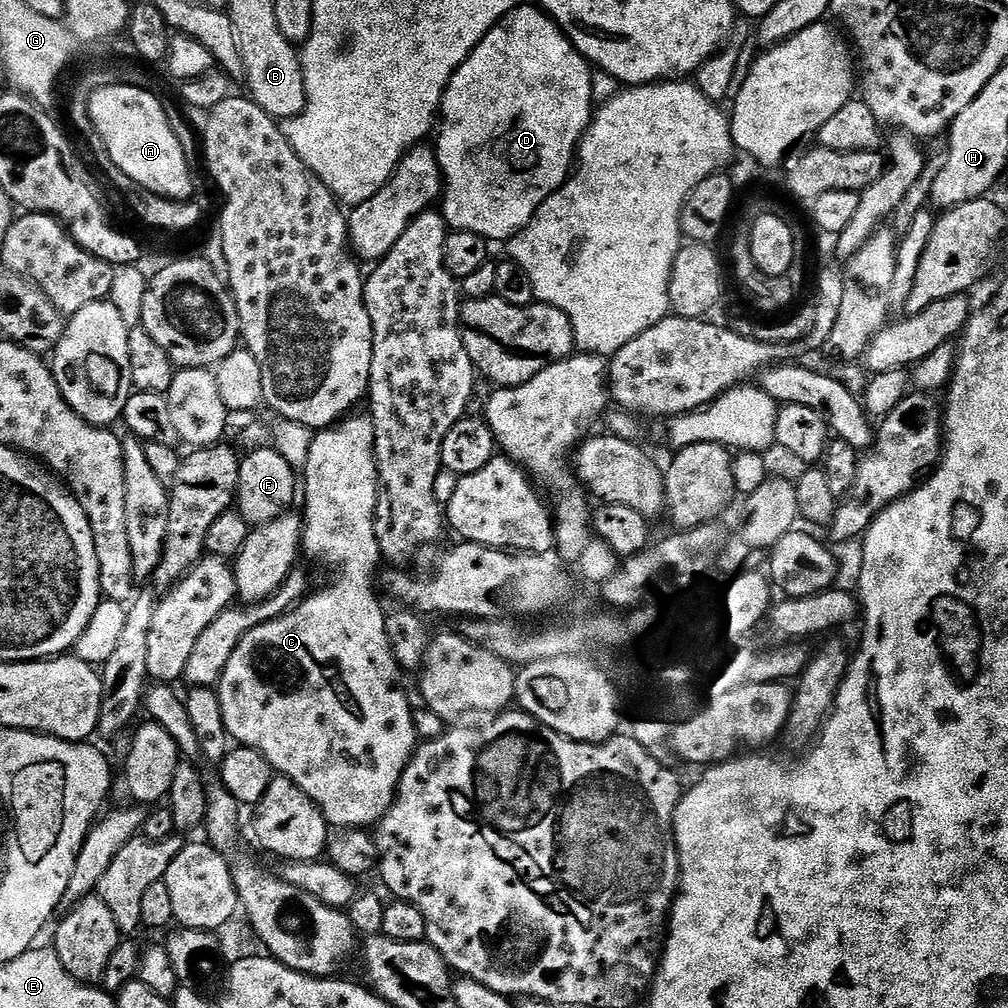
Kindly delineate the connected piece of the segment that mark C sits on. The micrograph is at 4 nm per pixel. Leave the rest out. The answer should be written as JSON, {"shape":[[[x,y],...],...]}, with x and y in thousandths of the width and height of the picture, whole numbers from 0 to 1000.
{"shape":[[[346,411],[337,418],[336,421],[330,421],[328,425],[318,425],[313,430],[308,438],[308,446],[306,447],[306,453],[302,459],[300,465],[300,500],[302,496],[302,508],[300,507],[300,548],[304,553],[307,552],[310,556],[314,556],[317,560],[326,560],[327,563],[333,563],[333,572],[330,573],[329,579],[322,581],[318,587],[311,586],[309,589],[302,592],[297,599],[294,600],[290,606],[285,607],[283,611],[278,611],[275,615],[269,615],[264,617],[260,621],[252,621],[252,625],[248,625],[248,629],[244,629],[244,633],[240,633],[240,637],[236,637],[236,645],[232,645],[232,649],[228,653],[228,657],[224,657],[224,665],[220,669],[216,680],[216,686],[218,688],[218,695],[220,696],[220,712],[224,716],[224,724],[226,725],[227,731],[235,739],[251,742],[256,744],[258,747],[269,756],[271,763],[279,770],[286,770],[297,780],[304,789],[310,793],[317,802],[317,807],[323,811],[326,818],[333,823],[365,823],[370,819],[376,817],[377,813],[387,804],[387,800],[393,795],[393,781],[397,778],[399,768],[403,764],[403,760],[409,754],[409,747],[413,745],[415,741],[415,731],[413,728],[413,721],[409,715],[411,709],[411,702],[405,699],[405,694],[401,691],[401,687],[397,684],[397,670],[399,670],[399,664],[396,659],[393,658],[391,649],[389,648],[389,642],[387,641],[387,633],[383,629],[383,617],[385,612],[383,610],[383,603],[377,600],[377,595],[372,591],[373,583],[375,587],[375,567],[373,571],[373,563],[379,560],[379,553],[377,551],[377,543],[375,542],[375,534],[373,533],[373,492],[377,488],[377,475],[375,474],[375,466],[373,465],[373,443],[371,442],[371,419],[369,418],[368,412],[361,411],[361,413],[353,413],[354,411]]]}

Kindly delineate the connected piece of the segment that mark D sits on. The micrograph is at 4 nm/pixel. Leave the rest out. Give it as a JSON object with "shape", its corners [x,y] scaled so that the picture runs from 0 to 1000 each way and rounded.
{"shape":[[[524,2],[520,3],[517,8],[503,12],[482,34],[482,38],[478,38],[478,42],[474,42],[474,46],[464,55],[462,62],[458,62],[458,65],[454,65],[454,69],[446,77],[435,112],[437,136],[431,140],[431,146],[437,162],[437,173],[440,186],[438,213],[445,227],[454,230],[469,230],[485,240],[491,240],[491,238],[503,240],[509,234],[513,234],[528,219],[530,212],[538,204],[538,200],[542,200],[542,196],[546,196],[563,181],[569,166],[575,139],[589,114],[589,102],[586,97],[587,73],[588,68],[580,60],[579,55],[564,42],[563,35],[549,22],[547,16],[539,8],[535,6],[527,8],[527,3]]]}

